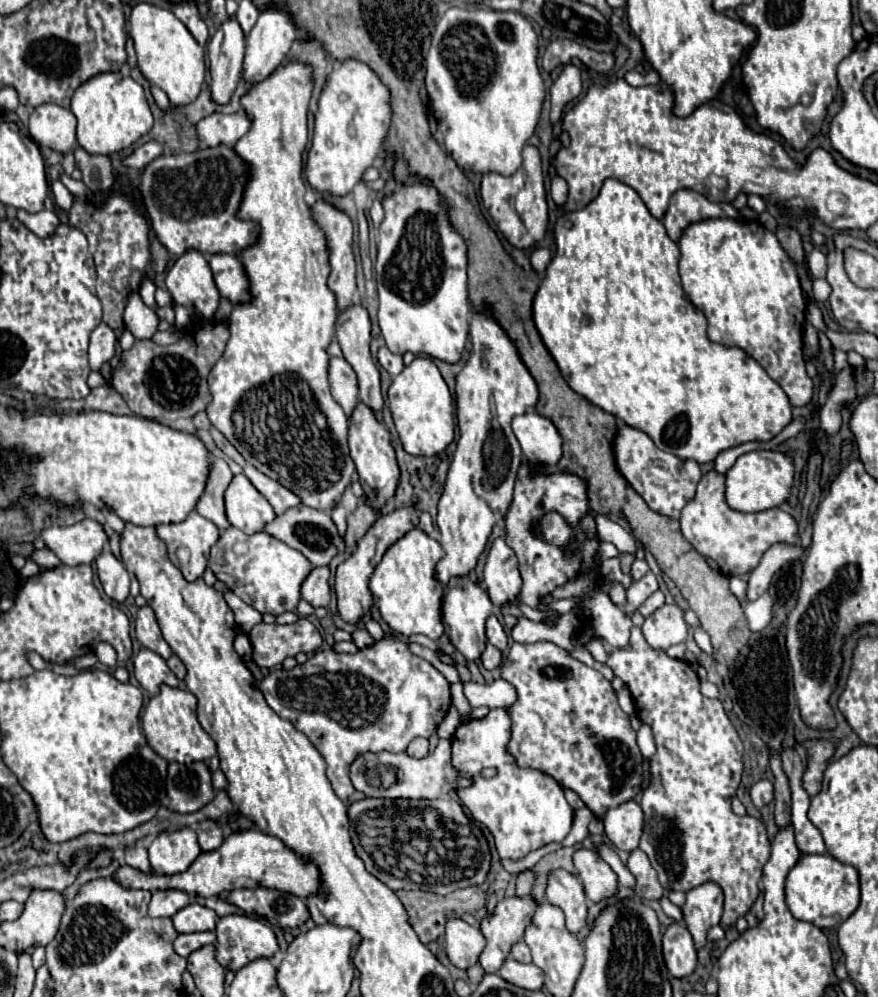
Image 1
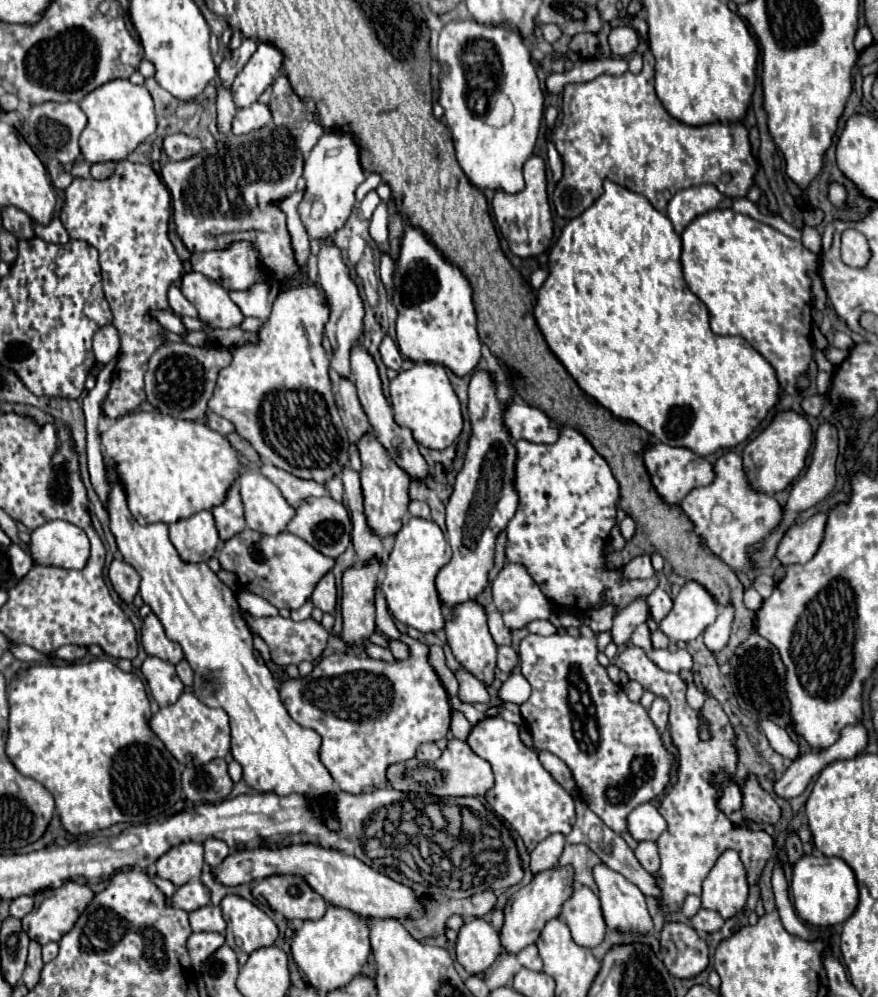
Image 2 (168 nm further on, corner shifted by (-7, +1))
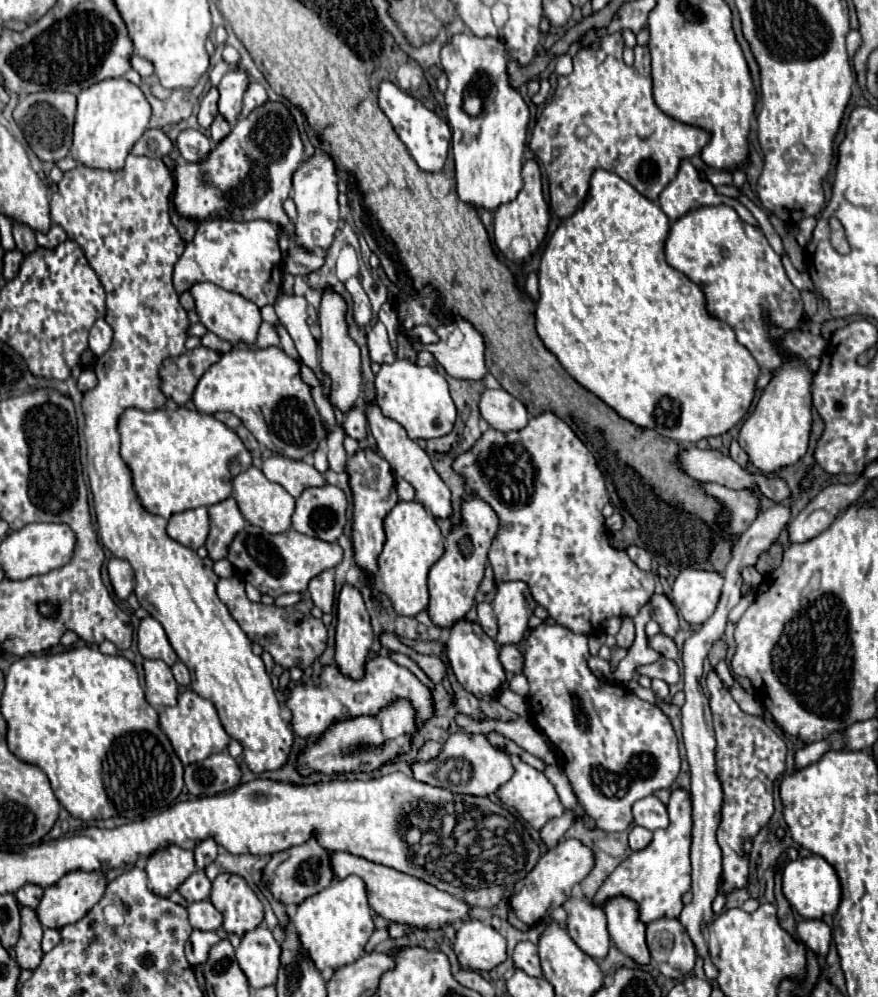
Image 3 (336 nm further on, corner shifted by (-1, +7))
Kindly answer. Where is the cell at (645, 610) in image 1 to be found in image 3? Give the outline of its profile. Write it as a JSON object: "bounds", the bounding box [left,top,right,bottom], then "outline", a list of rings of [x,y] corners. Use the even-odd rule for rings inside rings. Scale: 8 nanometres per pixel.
{"bounds":[652,595,680,637],"outline":[[[654,595],[652,603],[652,619],[660,625],[660,633],[666,637],[674,637],[680,629],[678,613],[666,595]]]}

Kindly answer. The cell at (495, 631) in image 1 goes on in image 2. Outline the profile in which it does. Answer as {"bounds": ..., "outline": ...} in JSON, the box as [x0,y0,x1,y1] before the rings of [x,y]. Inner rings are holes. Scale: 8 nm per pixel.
{"bounds":[486,605,510,645],"outline":[[[494,605],[486,607],[486,611],[488,611],[488,627],[490,627],[490,633],[492,633],[494,641],[498,645],[510,645],[510,629],[504,625],[502,615],[496,611]]]}

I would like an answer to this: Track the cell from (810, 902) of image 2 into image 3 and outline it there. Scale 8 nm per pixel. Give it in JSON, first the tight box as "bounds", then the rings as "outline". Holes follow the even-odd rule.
{"bounds":[782,855,842,919],"outline":[[[810,855],[804,859],[790,861],[782,873],[782,893],[788,899],[788,903],[806,919],[822,919],[824,915],[834,913],[842,897],[840,881],[834,867],[826,863],[820,855]]]}

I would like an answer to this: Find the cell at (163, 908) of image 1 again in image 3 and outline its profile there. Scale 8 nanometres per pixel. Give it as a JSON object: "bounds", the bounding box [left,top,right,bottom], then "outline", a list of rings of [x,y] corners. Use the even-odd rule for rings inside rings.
{"bounds":[180,871,210,903],"outline":[[[194,871],[180,887],[180,895],[188,901],[188,903],[194,903],[194,901],[204,901],[208,899],[210,895],[210,879],[206,877],[204,871]]]}

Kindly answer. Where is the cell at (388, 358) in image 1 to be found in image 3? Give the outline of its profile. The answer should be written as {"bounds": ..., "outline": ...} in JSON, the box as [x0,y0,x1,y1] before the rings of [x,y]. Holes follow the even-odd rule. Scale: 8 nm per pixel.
{"bounds":[368,321,396,363],"outline":[[[378,321],[370,333],[368,333],[368,351],[370,351],[370,359],[374,363],[394,363],[396,355],[392,353],[390,341],[388,341],[388,333],[386,327]]]}

